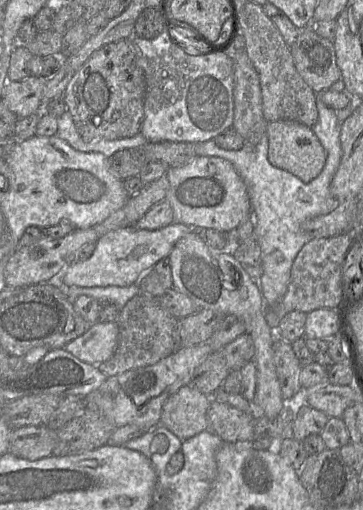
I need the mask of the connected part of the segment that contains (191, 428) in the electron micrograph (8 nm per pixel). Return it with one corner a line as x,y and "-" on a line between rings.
192,384
182,386
169,396
162,407
160,424
181,439
209,429
208,409
212,398

